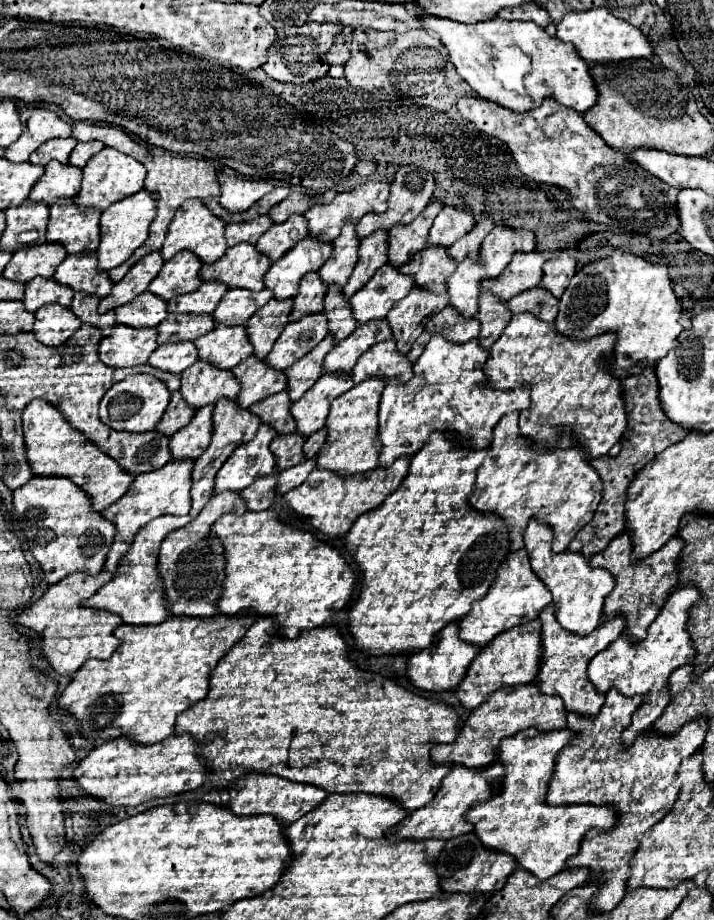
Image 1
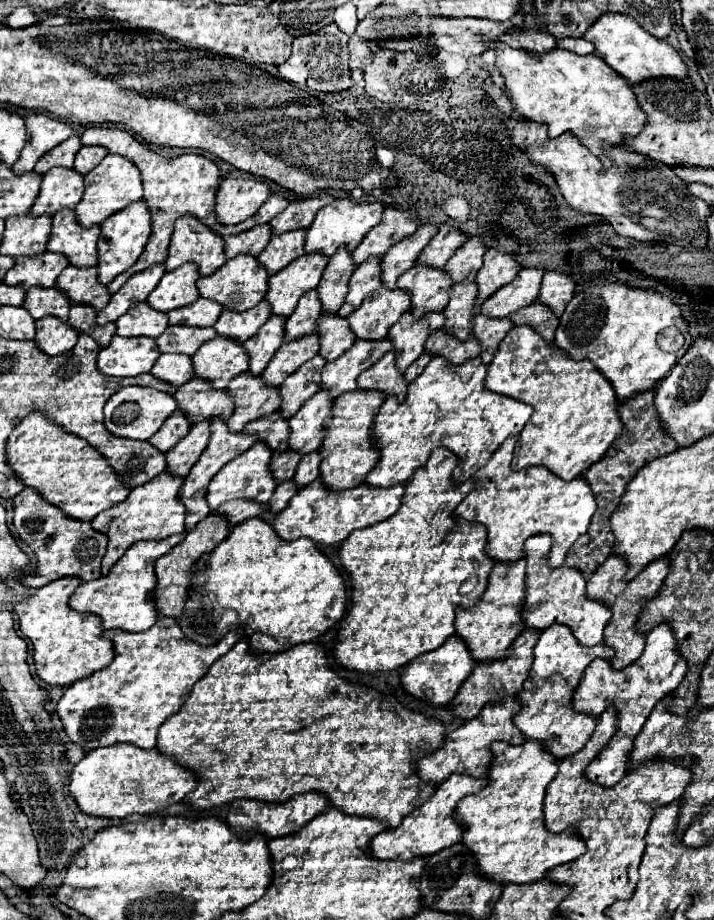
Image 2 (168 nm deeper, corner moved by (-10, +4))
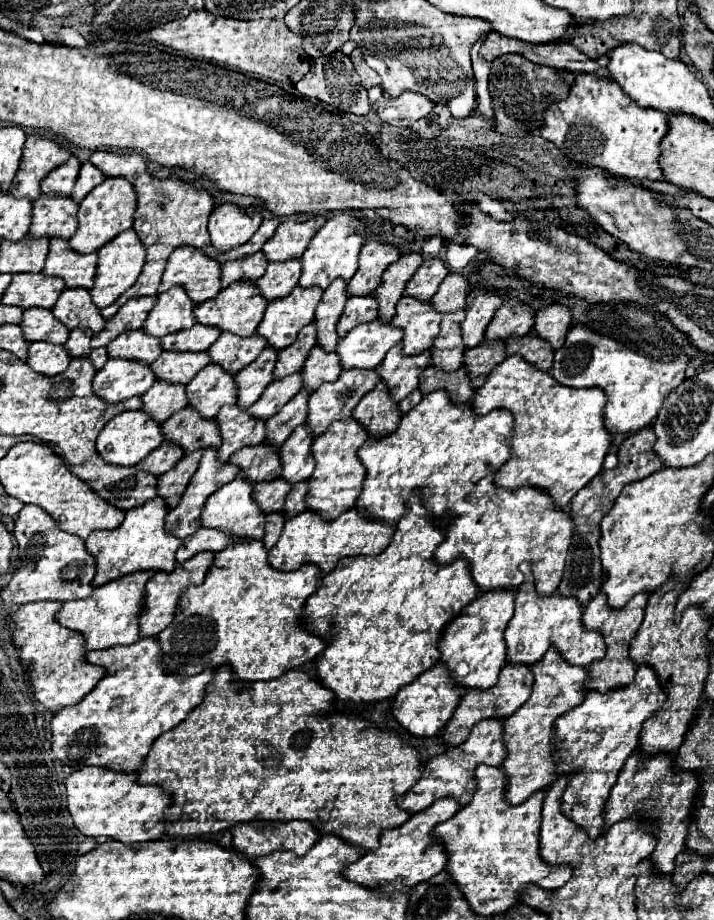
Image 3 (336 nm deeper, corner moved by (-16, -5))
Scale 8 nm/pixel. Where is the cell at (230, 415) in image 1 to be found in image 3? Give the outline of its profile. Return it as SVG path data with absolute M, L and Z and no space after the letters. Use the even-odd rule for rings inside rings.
M208 448L208 450L204 450L202 460L200 460L200 466L198 466L194 478L190 480L184 496L180 498L180 504L174 506L174 508L168 512L166 530L168 530L170 534L176 534L178 538L186 538L186 536L194 534L194 532L202 526L202 524L200 524L200 514L202 514L202 510L204 510L206 498L208 498L212 492L216 492L220 486L232 482L232 480L238 476L238 472L240 472L238 466L234 466L234 464L230 464L230 462L220 462L220 460L218 460L218 448Z

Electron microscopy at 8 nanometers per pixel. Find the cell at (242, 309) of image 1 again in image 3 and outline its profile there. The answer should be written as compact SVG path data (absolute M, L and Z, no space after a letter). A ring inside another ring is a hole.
M222 332L220 338L208 348L208 354L212 356L212 362L236 374L252 360L256 360L256 356L264 350L264 346L266 346L266 340L260 334L242 338L230 332Z

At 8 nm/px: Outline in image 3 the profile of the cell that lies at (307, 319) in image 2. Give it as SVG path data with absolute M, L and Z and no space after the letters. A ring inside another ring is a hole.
M310 322L308 326L304 326L304 330L300 330L292 346L286 346L284 350L278 352L274 378L284 378L288 374L298 372L304 366L314 344L316 344L316 322Z

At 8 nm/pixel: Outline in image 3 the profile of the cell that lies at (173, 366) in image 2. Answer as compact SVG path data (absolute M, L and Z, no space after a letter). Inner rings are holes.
M166 380L154 382L154 386L142 398L142 410L148 410L148 414L152 414L158 422L168 420L174 412L188 406L186 384L174 384Z

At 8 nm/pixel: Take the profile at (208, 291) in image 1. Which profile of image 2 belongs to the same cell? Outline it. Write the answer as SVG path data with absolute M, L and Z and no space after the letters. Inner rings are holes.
M204 297L196 299L184 309L172 309L168 313L168 325L188 325L188 327L212 327L222 313L222 307Z

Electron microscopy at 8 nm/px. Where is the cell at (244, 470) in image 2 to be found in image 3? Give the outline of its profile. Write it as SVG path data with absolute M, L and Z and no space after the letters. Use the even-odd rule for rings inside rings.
M240 472L230 484L222 486L220 490L216 490L204 506L202 512L202 526L208 528L220 528L220 530L228 530L230 534L238 536L238 538L264 538L264 524L266 524L266 514L260 510L258 502L252 498L252 490L254 490L254 482L250 482L250 478L244 478L244 474ZM236 514L238 518L246 524L246 526L236 526Z

